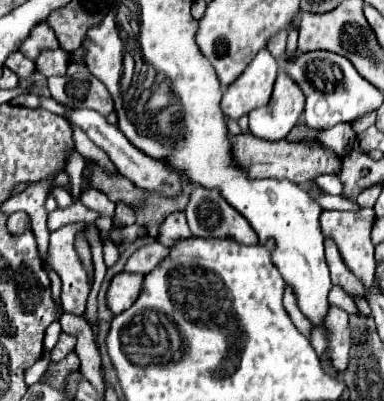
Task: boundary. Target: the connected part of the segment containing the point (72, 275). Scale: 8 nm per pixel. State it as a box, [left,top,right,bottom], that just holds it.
[47,223,89,315]

